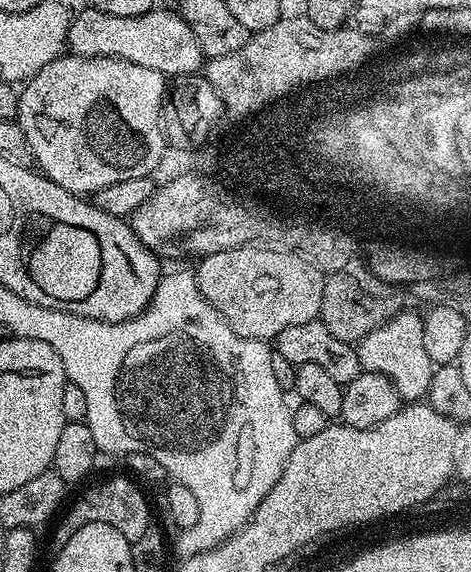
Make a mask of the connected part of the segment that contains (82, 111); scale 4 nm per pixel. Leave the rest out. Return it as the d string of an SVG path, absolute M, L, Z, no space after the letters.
M66 53L25 81L16 121L28 141L37 170L60 185L60 189L68 189L72 195L90 197L104 189L104 185L116 185L128 181L128 177L144 177L154 171L168 146L166 131L162 128L167 99L167 76L156 69L148 69L148 65L134 65L132 61L112 57L89 59Z

